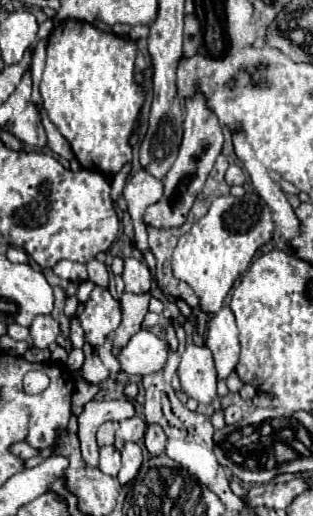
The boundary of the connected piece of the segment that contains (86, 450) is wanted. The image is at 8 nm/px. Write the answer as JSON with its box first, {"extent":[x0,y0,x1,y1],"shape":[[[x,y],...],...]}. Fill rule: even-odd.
{"extent":[79,401,135,467],"shape":[[[89,401],[79,415],[79,441],[81,453],[87,467],[99,467],[99,447],[95,443],[95,431],[105,421],[121,421],[135,415],[135,407],[131,401]]]}

